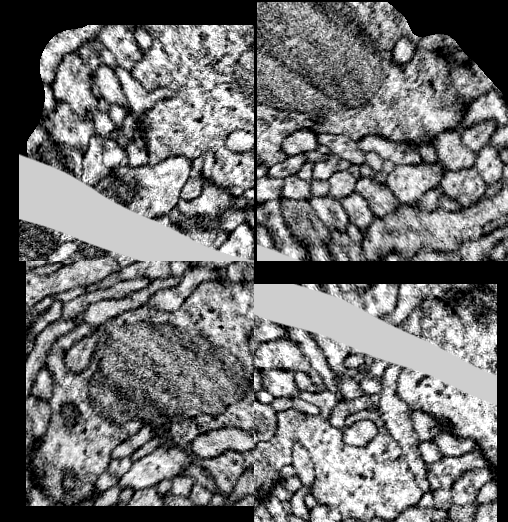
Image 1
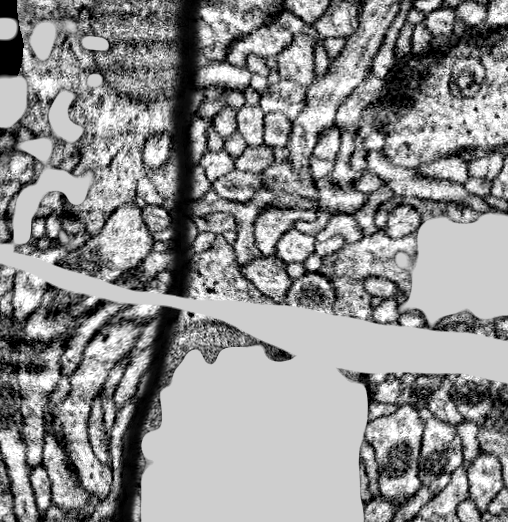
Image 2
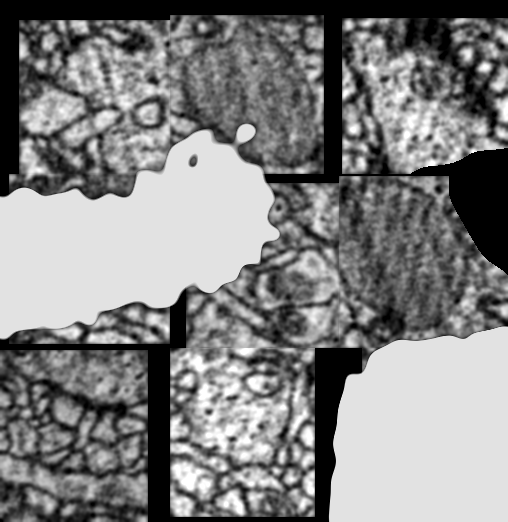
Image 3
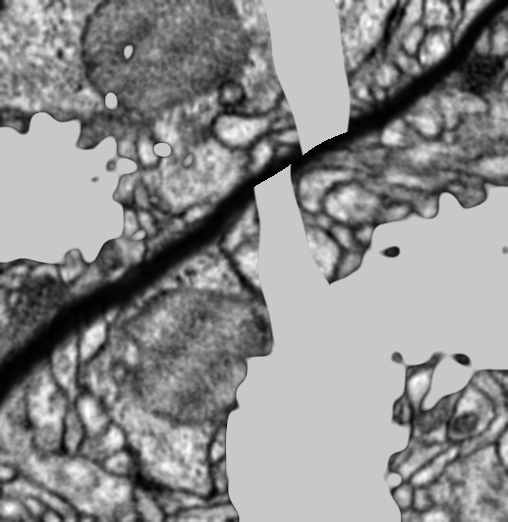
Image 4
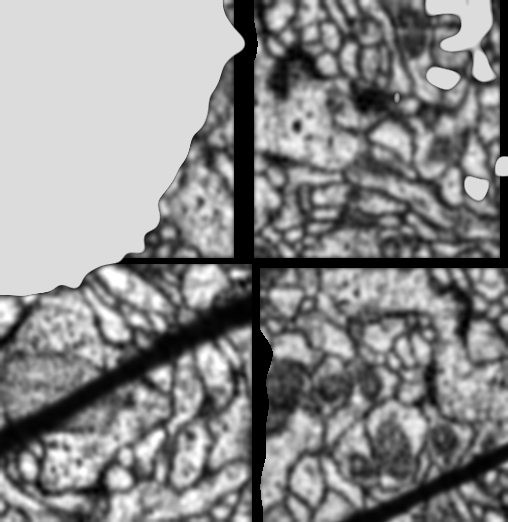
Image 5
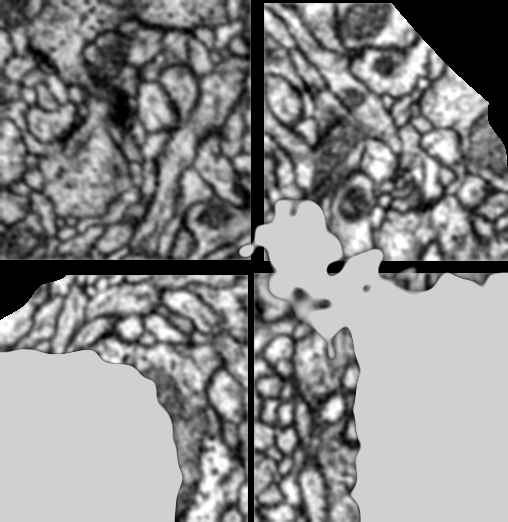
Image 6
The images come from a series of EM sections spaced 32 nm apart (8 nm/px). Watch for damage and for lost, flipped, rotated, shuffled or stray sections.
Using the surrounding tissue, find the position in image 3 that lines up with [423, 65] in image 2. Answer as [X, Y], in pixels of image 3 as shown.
[440, 42]

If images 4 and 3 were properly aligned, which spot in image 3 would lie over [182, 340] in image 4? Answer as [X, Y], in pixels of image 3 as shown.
[253, 84]

